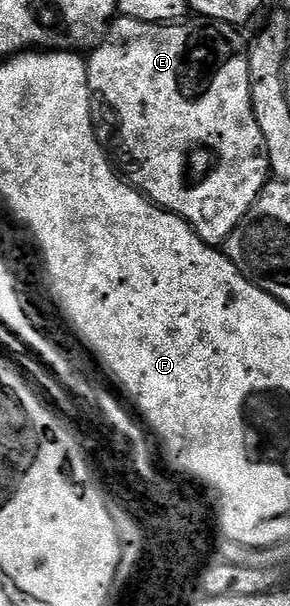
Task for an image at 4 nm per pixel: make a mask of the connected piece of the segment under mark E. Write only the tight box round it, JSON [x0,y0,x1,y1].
[86,16,271,247]

